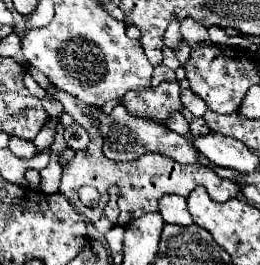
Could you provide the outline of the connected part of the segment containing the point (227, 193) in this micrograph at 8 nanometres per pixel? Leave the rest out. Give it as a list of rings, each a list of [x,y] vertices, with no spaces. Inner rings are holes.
[[[27,67],[27,73],[33,75],[33,79],[39,83],[39,87],[43,87],[47,93],[51,93],[65,109],[65,113],[69,113],[75,123],[79,123],[81,127],[85,127],[85,131],[89,133],[89,145],[85,151],[79,151],[73,159],[71,159],[71,167],[65,167],[63,169],[63,179],[61,179],[61,187],[59,191],[69,199],[69,203],[81,213],[85,215],[93,227],[99,231],[99,233],[107,233],[109,231],[109,221],[105,217],[105,205],[109,201],[109,195],[107,195],[107,187],[111,185],[117,185],[121,189],[121,197],[117,201],[119,205],[119,217],[117,217],[117,223],[119,225],[127,225],[129,221],[137,219],[139,215],[143,213],[151,213],[151,211],[157,211],[159,207],[159,199],[163,195],[181,195],[181,197],[187,197],[191,193],[191,189],[195,189],[197,185],[205,187],[209,197],[215,199],[215,201],[227,201],[231,197],[237,197],[239,195],[239,187],[235,187],[235,183],[227,181],[227,179],[221,179],[219,175],[215,175],[215,171],[211,171],[209,167],[195,167],[195,165],[181,165],[177,161],[173,161],[171,157],[165,157],[165,155],[159,155],[159,153],[145,153],[141,155],[139,159],[131,161],[131,163],[119,163],[119,161],[109,161],[101,147],[103,147],[103,137],[95,125],[95,121],[81,109],[81,105],[77,103],[75,97],[67,95],[65,91],[57,89],[41,71],[37,71],[35,67]],[[81,185],[93,185],[99,193],[101,193],[101,201],[95,209],[89,209],[85,207],[79,199],[77,199],[77,189]]]

